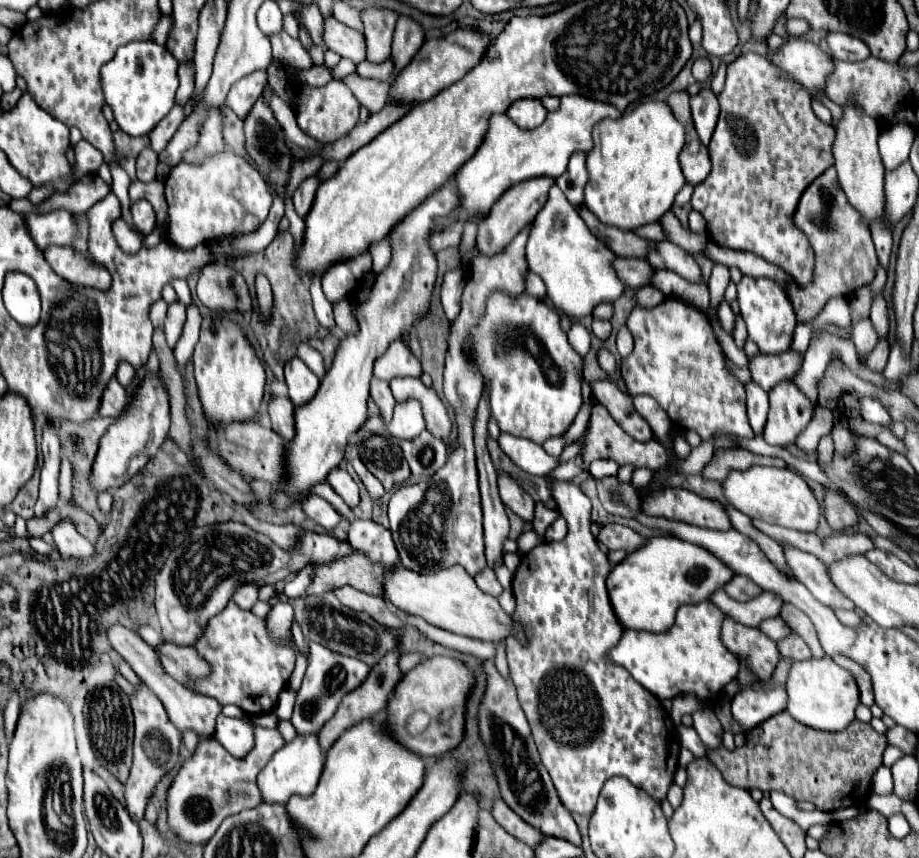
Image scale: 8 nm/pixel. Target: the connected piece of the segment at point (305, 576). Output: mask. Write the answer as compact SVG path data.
M308 565L298 572L292 580L286 583L284 594L290 599L302 596L312 583L314 568L314 565Z

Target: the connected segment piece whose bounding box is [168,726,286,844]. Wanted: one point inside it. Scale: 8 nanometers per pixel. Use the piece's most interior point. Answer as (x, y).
(211, 785)

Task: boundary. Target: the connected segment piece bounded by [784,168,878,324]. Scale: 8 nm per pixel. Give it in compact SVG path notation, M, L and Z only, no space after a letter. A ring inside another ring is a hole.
M828 168L820 178L816 178L806 188L806 192L802 194L802 198L798 202L798 208L796 208L792 220L794 220L796 228L800 228L804 232L804 236L808 238L808 242L814 250L814 258L816 258L812 284L808 284L808 286L786 284L786 288L784 288L786 296L790 296L790 302L794 304L794 312L798 314L798 322L806 324L806 322L812 322L822 312L822 308L826 306L826 302L830 298L848 296L856 288L870 284L876 276L878 258L876 258L870 230L862 222L860 214L846 200L846 194L842 192L842 188L838 184L834 168ZM814 216L826 216L834 228L830 232L818 230L812 224Z

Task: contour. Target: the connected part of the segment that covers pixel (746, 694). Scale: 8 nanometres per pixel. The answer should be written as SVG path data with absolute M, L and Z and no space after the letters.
M764 684L760 690L746 688L734 696L732 714L744 730L750 730L762 720L786 710L786 700L786 690L780 684Z

